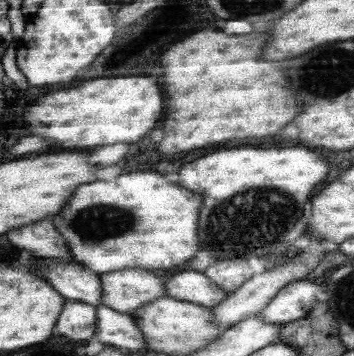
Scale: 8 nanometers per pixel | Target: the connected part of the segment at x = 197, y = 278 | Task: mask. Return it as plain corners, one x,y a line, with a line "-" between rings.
191,268
165,277
167,297
193,302
199,306
217,306
217,303
229,297
229,292
219,288
213,280
201,271

